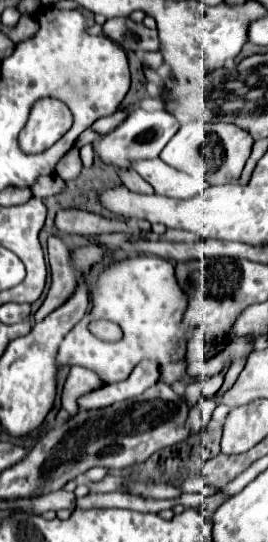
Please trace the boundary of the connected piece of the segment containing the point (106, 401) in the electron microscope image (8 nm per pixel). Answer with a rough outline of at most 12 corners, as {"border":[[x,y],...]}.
{"border":[[143,360],[129,378],[79,398],[83,410],[107,408],[143,394],[161,378],[155,360]]}

